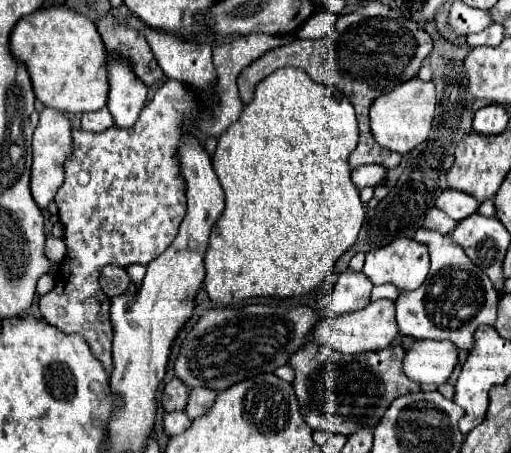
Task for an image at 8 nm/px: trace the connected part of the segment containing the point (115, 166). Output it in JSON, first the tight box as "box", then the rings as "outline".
{"box":[39,34,293,374],"outline":[[[249,34],[213,48],[219,96],[213,108],[209,108],[193,88],[187,88],[179,80],[167,80],[143,108],[135,126],[127,130],[113,126],[99,134],[73,130],[73,158],[65,164],[65,182],[55,196],[67,254],[55,274],[53,290],[41,296],[39,310],[41,316],[49,324],[61,328],[61,332],[81,334],[93,354],[103,362],[107,374],[113,370],[113,326],[109,318],[111,300],[99,288],[101,268],[107,264],[147,264],[169,248],[185,216],[185,186],[181,176],[177,176],[179,164],[175,158],[183,116],[195,116],[197,108],[197,116],[201,116],[201,120],[197,120],[195,130],[201,142],[209,136],[219,138],[233,122],[239,120],[245,108],[237,94],[237,76],[253,60],[277,48],[279,38],[281,44],[289,44],[293,40],[291,34]]]}

